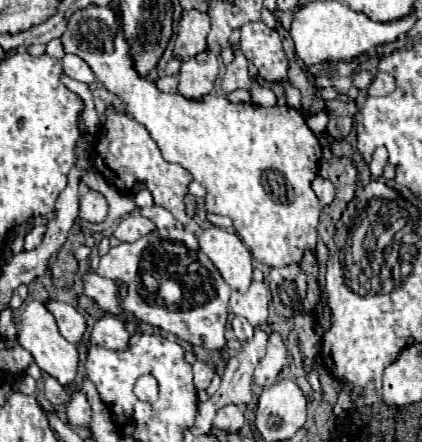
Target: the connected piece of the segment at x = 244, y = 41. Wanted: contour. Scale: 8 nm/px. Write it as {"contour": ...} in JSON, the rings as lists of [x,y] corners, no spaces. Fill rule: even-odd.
{"contour":[[[249,22],[241,28],[241,52],[255,64],[259,76],[267,82],[287,80],[287,56],[281,46],[281,38],[275,30],[267,28],[263,22]]]}

